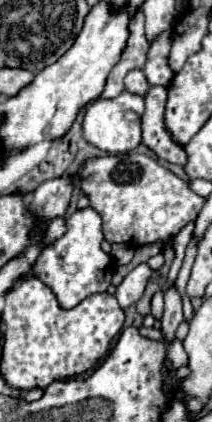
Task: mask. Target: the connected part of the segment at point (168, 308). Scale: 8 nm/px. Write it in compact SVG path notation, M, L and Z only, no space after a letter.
M172 286L170 290L164 290L164 316L160 320L162 328L162 338L164 338L164 344L170 344L174 340L174 332L178 328L178 324L184 320L182 316L182 302L180 302L180 296L176 292L176 288Z

